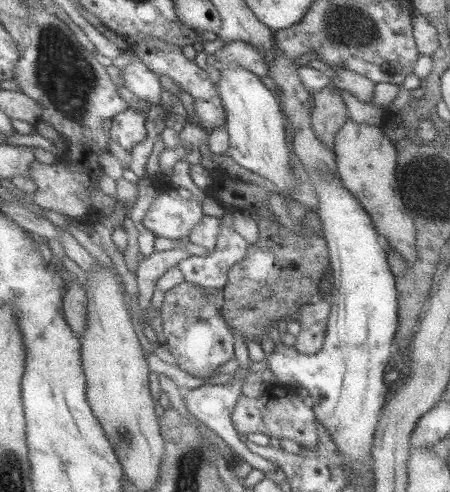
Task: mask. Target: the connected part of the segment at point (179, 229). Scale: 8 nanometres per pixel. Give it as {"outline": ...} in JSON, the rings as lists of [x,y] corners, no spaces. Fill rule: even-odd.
{"outline":[[[164,181],[162,191],[140,226],[144,226],[157,237],[171,240],[189,236],[203,221],[204,211],[200,201],[192,197],[183,199],[177,190],[171,181]]]}

